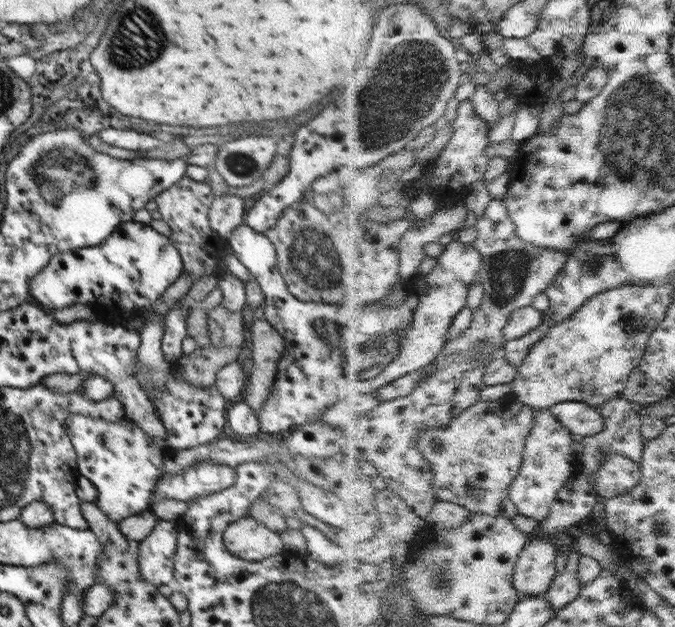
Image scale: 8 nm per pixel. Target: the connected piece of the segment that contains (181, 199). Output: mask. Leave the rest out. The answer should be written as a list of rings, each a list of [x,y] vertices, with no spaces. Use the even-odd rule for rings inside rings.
[[[184,176],[176,184],[157,194],[154,199],[162,220],[170,227],[169,240],[180,252],[184,273],[190,278],[190,282],[198,282],[204,276],[219,275],[218,260],[220,260],[221,249],[228,246],[225,240],[210,227],[208,214],[215,196],[209,182],[198,182]]]

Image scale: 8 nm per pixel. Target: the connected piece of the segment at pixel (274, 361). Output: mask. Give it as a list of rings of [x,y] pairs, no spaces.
[[[254,318],[250,332],[254,369],[248,376],[246,396],[240,397],[240,400],[246,401],[254,412],[258,412],[268,399],[285,344],[280,333],[264,319]]]

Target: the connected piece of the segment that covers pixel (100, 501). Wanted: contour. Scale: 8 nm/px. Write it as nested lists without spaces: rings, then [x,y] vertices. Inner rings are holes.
[[[70,413],[66,417],[65,430],[77,455],[78,473],[97,489],[96,507],[108,516],[108,520],[118,524],[150,510],[156,484],[165,468],[161,444],[151,440],[145,430],[126,416],[114,424],[102,417]]]

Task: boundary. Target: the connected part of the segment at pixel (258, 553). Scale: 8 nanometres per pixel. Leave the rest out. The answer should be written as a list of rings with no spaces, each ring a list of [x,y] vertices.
[[[249,515],[226,527],[224,546],[233,556],[250,562],[273,558],[285,549],[280,533],[268,530]]]

